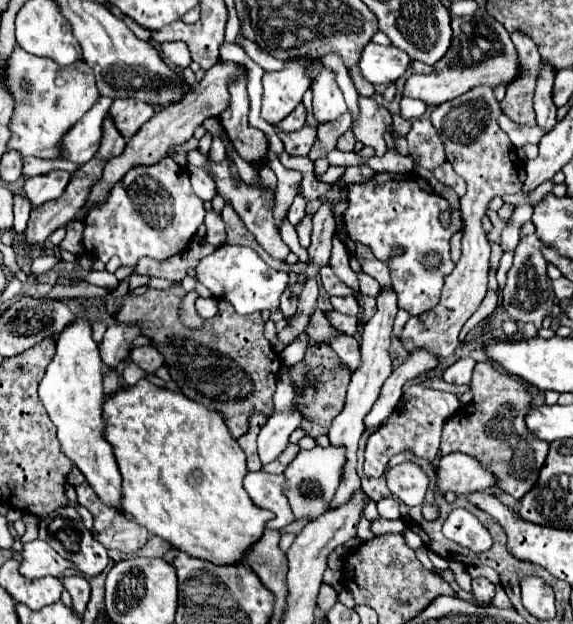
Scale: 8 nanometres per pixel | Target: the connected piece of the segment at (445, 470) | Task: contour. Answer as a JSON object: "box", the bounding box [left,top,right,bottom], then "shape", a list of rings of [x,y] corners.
{"box":[436,453,494,495],"shape":[[[466,453],[442,455],[436,467],[436,491],[442,495],[448,491],[454,491],[456,495],[484,491],[494,483],[494,475],[488,475],[488,471]]]}

